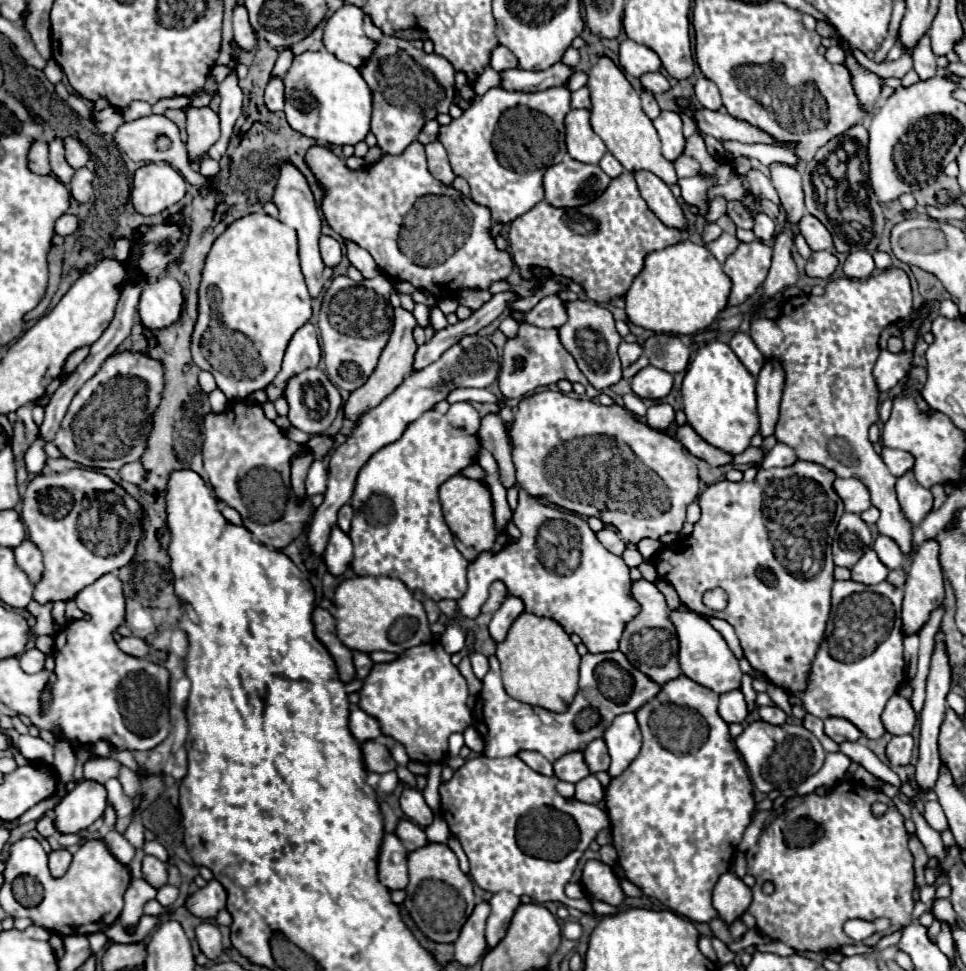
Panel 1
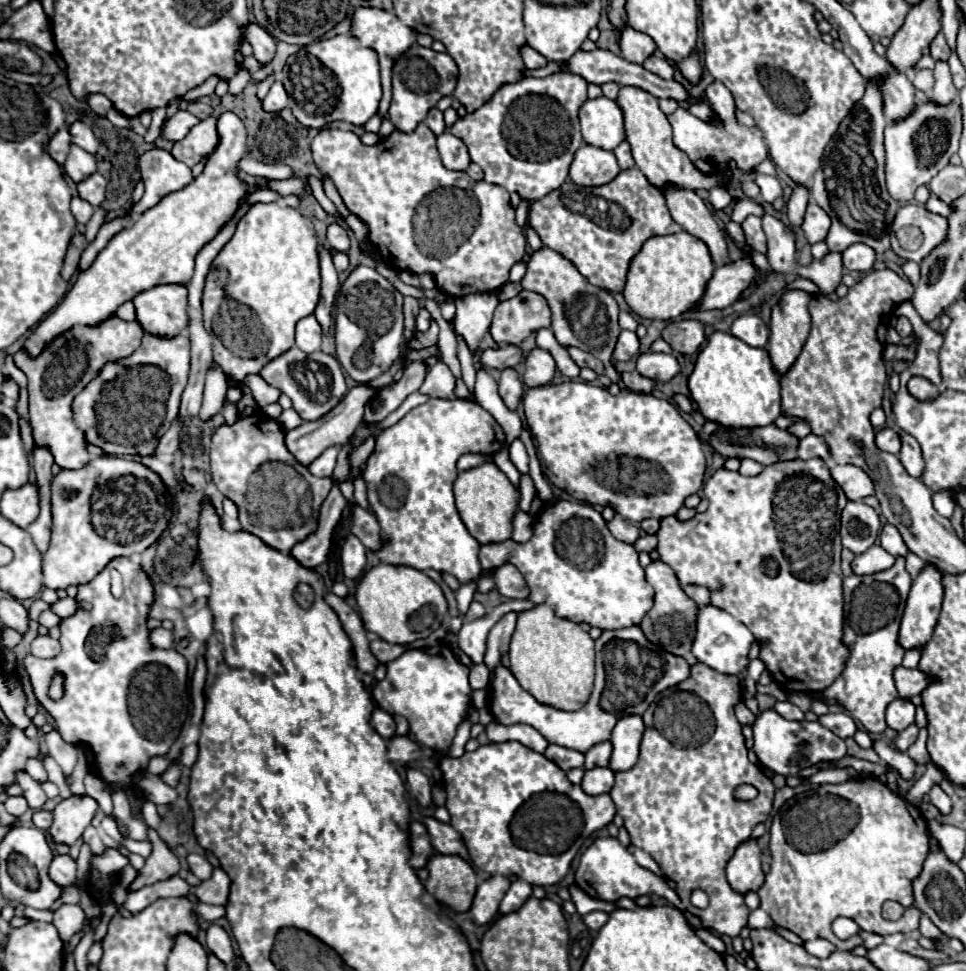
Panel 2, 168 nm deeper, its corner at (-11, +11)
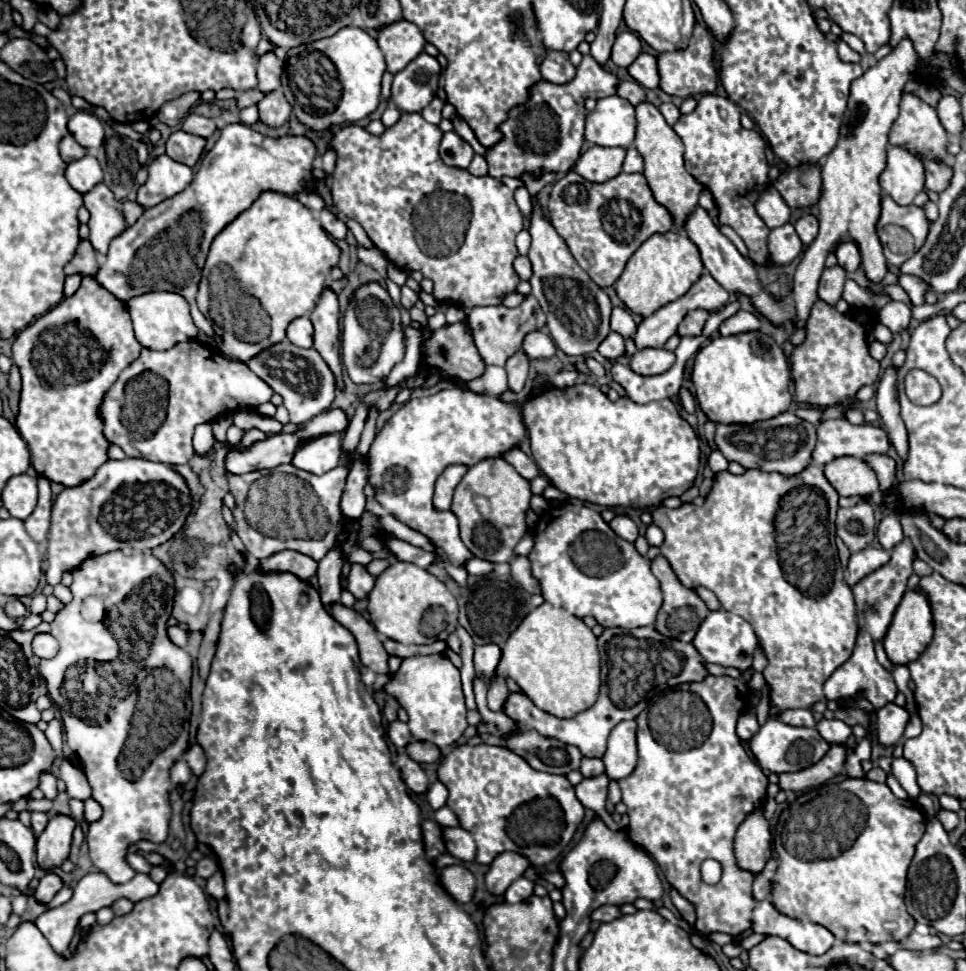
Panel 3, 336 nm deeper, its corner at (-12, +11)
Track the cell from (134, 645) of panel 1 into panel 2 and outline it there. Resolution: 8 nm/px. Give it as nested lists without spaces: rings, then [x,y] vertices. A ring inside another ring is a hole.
[[[163,627],[153,629],[151,631],[151,643],[159,649],[171,649],[173,647],[173,631],[163,629]]]

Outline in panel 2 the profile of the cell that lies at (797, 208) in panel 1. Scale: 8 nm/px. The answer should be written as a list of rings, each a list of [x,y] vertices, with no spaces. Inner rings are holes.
[[[797,185],[793,189],[793,195],[789,197],[787,201],[787,217],[791,221],[791,225],[797,229],[803,221],[803,215],[805,215],[805,207],[807,207],[807,201],[809,201],[809,191],[805,185]]]

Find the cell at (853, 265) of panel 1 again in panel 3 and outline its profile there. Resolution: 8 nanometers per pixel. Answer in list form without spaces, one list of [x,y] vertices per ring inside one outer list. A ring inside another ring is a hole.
[[[840,243],[836,249],[836,257],[838,257],[838,265],[846,271],[856,271],[862,263],[856,243]]]

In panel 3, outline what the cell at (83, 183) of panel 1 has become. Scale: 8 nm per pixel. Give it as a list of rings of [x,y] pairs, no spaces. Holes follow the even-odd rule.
[[[98,183],[92,191],[84,193],[84,205],[90,211],[90,243],[96,251],[106,253],[110,241],[124,229],[124,217],[118,209],[118,203],[112,191]]]

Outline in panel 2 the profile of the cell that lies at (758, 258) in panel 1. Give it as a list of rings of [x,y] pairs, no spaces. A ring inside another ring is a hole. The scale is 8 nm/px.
[[[743,257],[741,261],[733,261],[725,267],[717,267],[713,271],[711,281],[703,293],[703,301],[693,311],[711,311],[711,309],[725,309],[733,305],[741,291],[753,283],[753,261]]]

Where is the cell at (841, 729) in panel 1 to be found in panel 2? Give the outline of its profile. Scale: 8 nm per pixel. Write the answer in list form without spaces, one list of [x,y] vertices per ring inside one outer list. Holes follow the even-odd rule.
[[[827,713],[823,717],[819,717],[819,723],[823,727],[827,727],[829,731],[833,731],[837,737],[841,739],[847,739],[847,737],[853,737],[857,727],[855,727],[855,721],[847,715],[847,713]]]

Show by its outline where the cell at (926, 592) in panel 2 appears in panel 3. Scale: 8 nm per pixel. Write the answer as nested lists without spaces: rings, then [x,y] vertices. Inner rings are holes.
[[[918,587],[908,589],[894,613],[892,625],[888,629],[888,637],[884,637],[884,649],[890,657],[890,661],[894,665],[914,661],[928,647],[928,643],[932,641],[932,635],[934,635],[934,623],[932,623],[932,607],[930,607],[928,595],[924,591],[920,591]]]

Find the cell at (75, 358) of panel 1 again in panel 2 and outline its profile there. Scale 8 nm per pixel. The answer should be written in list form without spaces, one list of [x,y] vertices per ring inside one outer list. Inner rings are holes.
[[[109,317],[103,325],[75,325],[75,329],[67,329],[67,333],[55,337],[39,357],[27,357],[25,349],[19,349],[13,355],[15,365],[29,379],[29,423],[35,447],[47,447],[61,469],[81,469],[89,461],[89,453],[85,449],[87,439],[73,421],[71,403],[75,395],[99,375],[99,369],[103,369],[107,361],[121,361],[123,357],[129,357],[141,345],[141,337],[143,329],[137,321]]]

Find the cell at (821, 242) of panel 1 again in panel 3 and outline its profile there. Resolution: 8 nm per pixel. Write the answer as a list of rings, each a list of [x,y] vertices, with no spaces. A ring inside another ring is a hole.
[[[812,213],[802,215],[796,221],[796,233],[800,235],[800,239],[802,239],[804,245],[810,245],[816,239],[816,235],[818,235],[818,217],[812,215]]]

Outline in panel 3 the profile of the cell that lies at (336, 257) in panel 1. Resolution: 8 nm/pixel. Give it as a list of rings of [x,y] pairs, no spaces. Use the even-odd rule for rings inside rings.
[[[322,209],[320,223],[326,229],[326,233],[332,235],[332,239],[344,239],[346,233],[348,233],[348,227],[336,215],[332,215],[328,209]]]

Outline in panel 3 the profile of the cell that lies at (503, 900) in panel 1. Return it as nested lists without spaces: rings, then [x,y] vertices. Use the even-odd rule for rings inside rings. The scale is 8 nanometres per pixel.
[[[520,877],[520,879],[516,879],[516,881],[506,889],[504,901],[506,901],[506,903],[520,903],[520,901],[524,901],[524,899],[528,899],[528,897],[532,895],[532,889],[534,889],[534,883],[528,881],[528,879],[524,879],[524,877]]]

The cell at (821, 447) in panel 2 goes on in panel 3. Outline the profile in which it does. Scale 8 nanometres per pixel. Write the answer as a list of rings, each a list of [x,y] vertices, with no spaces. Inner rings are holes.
[[[834,419],[834,421],[824,421],[818,425],[818,441],[812,451],[812,461],[816,465],[826,465],[838,457],[864,457],[870,453],[888,453],[890,449],[890,439],[888,433],[878,427],[878,425],[852,425],[846,419]]]

